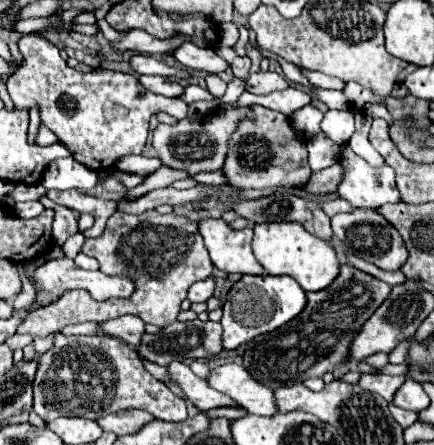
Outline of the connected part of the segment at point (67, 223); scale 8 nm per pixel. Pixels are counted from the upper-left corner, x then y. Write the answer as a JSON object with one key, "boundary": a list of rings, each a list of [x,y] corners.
{"boundary":[[[42,196],[40,202],[45,208],[55,210],[55,220],[53,220],[53,240],[61,246],[71,234],[77,234],[77,214],[65,206],[59,206],[49,200],[47,196]]]}

